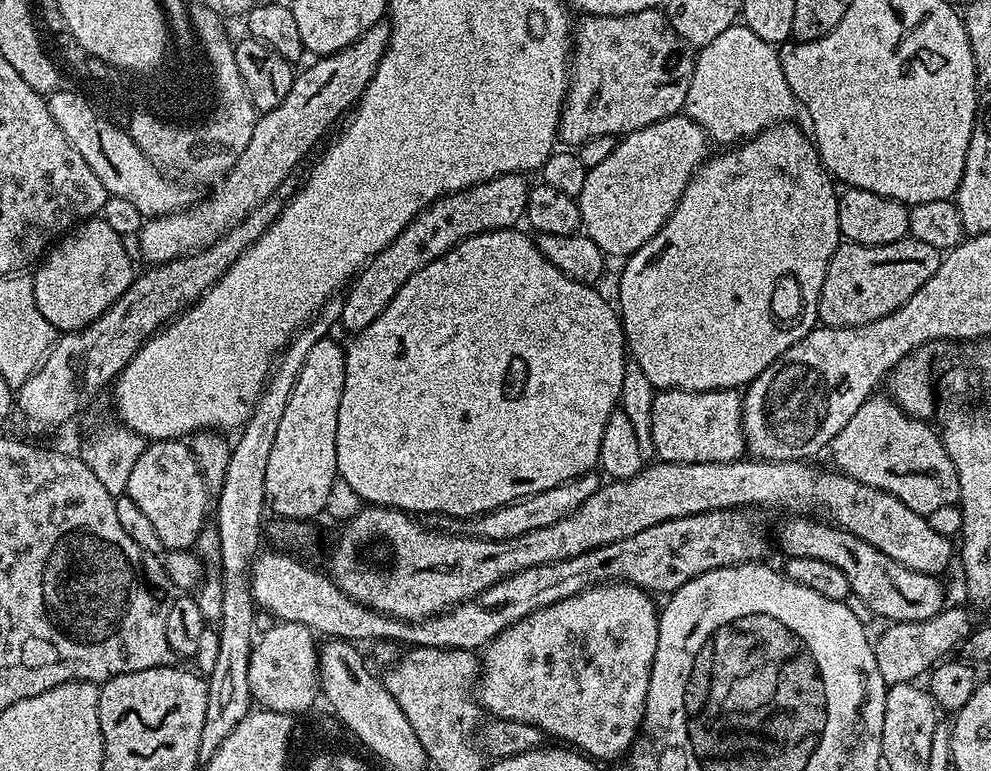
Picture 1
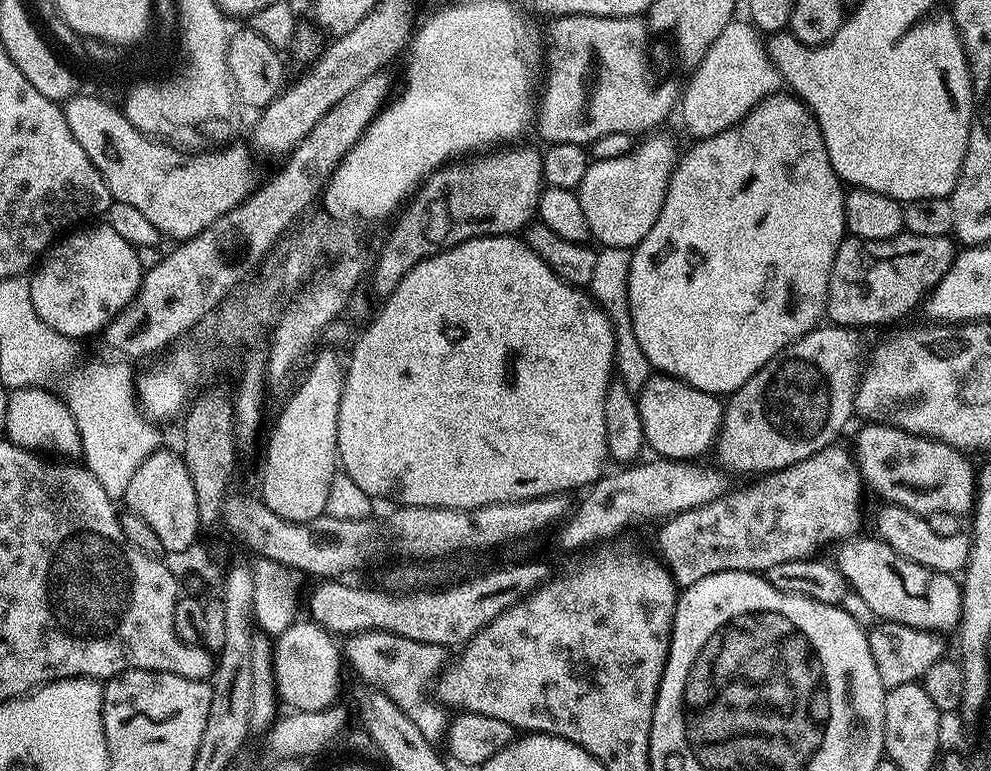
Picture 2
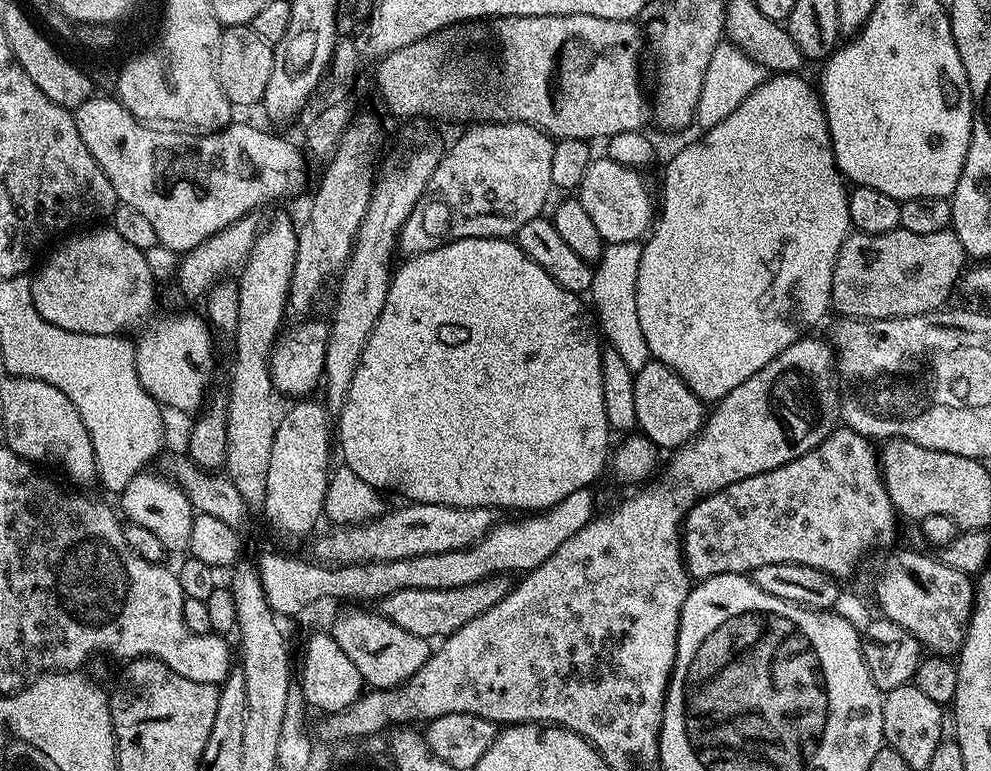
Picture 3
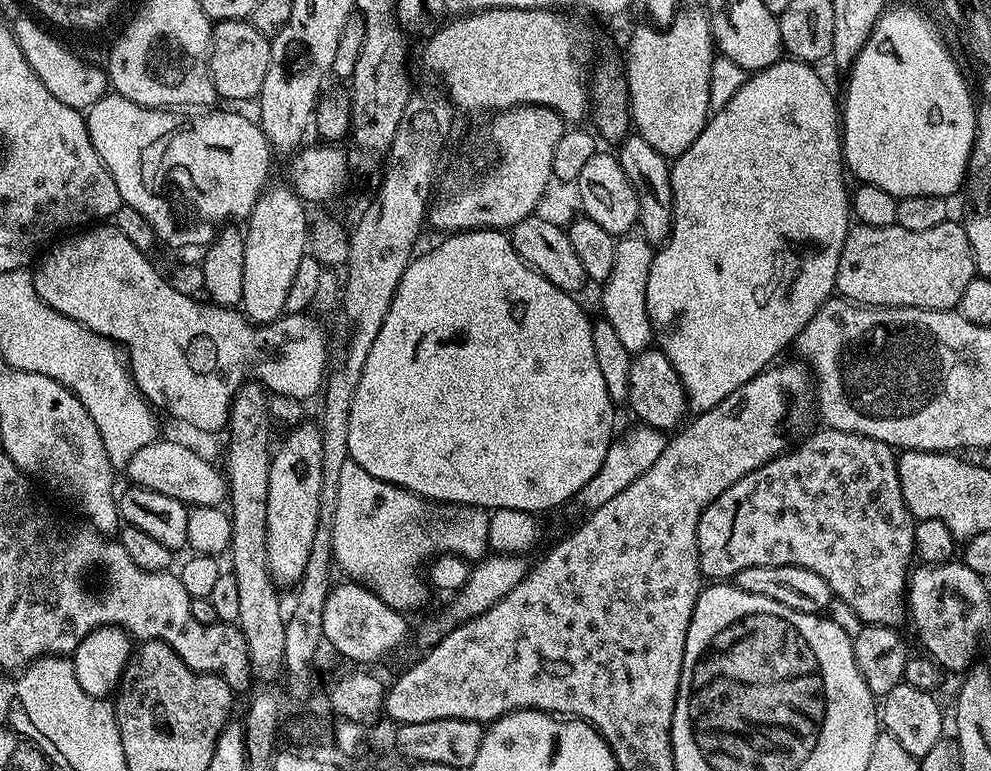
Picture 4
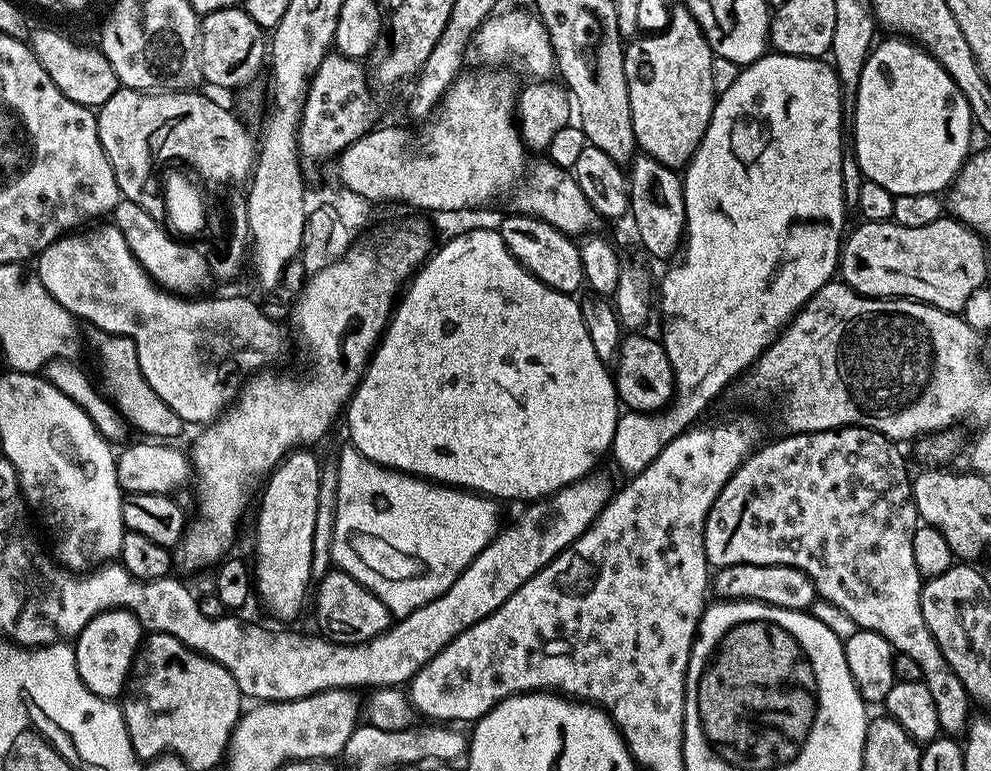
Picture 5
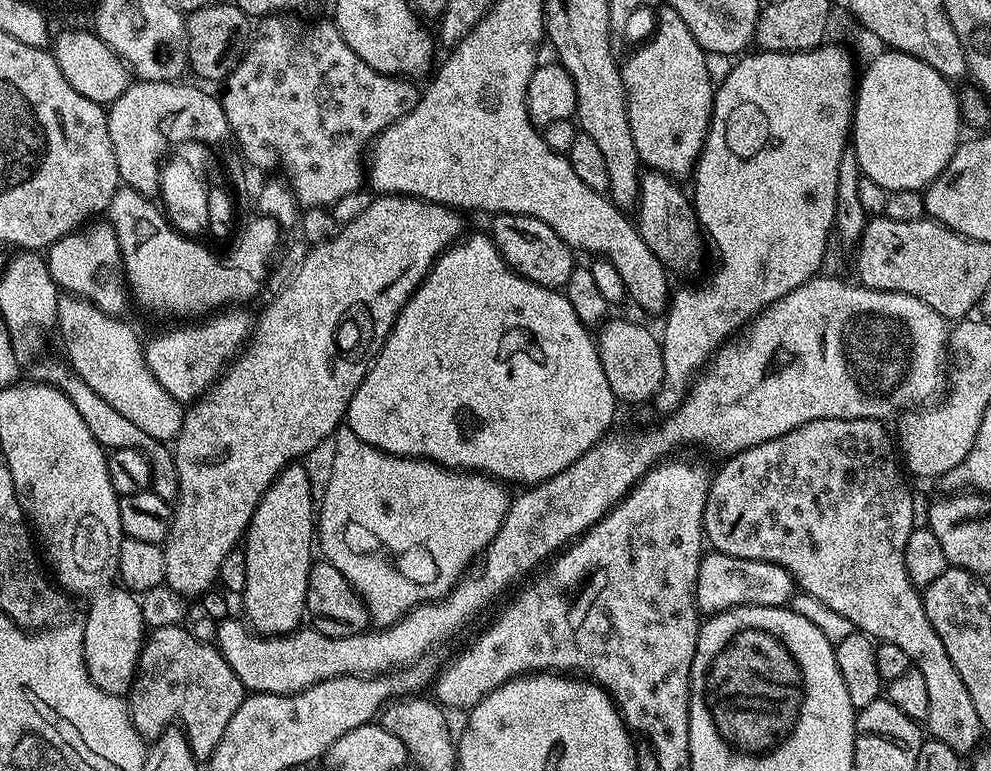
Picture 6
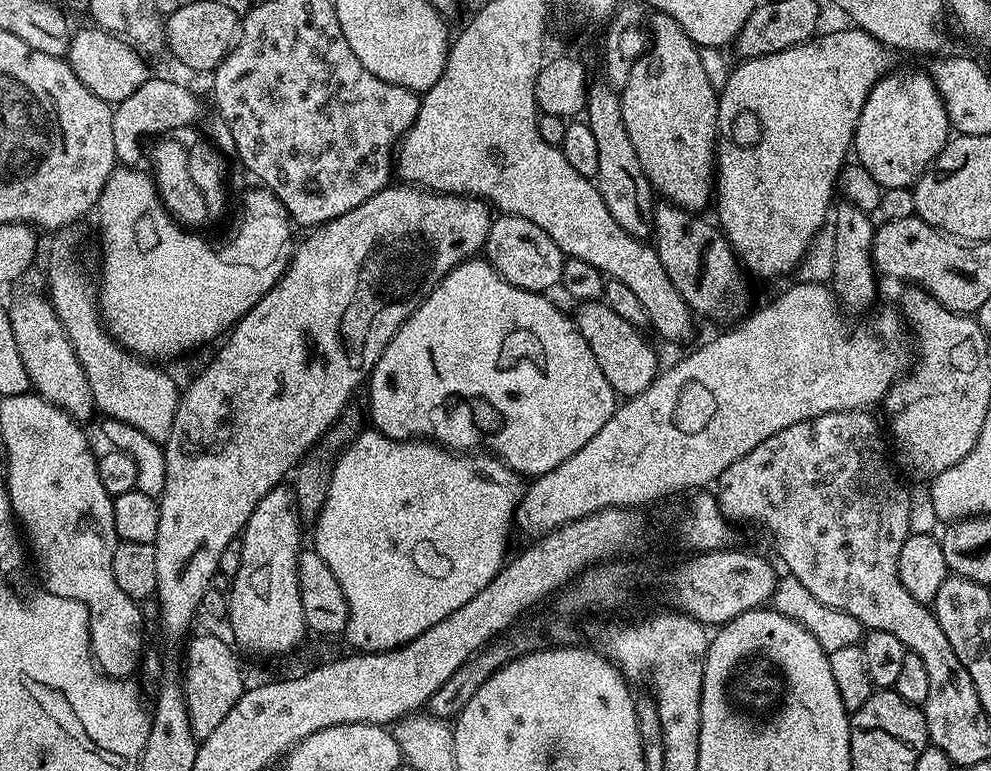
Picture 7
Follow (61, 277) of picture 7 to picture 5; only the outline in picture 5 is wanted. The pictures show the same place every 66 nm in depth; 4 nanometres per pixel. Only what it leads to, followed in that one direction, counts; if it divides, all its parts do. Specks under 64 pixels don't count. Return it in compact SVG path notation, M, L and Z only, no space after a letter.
M99 330L93 331L92 346L98 354L102 388L105 395L111 400L126 422L150 438L158 440L174 440L181 430L184 430L183 421L178 418L174 410L167 406L154 390L146 378L142 377L141 367L138 365L137 350L134 342L125 336L110 335Z

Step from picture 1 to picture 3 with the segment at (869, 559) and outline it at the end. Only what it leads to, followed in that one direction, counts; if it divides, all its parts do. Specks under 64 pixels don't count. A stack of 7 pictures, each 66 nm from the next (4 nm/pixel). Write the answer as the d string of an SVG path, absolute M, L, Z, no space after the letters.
M892 550L887 553L888 558L881 564L874 590L876 592L877 607L881 608L883 617L900 625L929 653L955 657L960 651L964 641L964 629L968 627L969 616L973 608L973 590L975 583L973 579L964 572L955 570L954 567L946 566L943 560L930 558L922 552L914 550Z

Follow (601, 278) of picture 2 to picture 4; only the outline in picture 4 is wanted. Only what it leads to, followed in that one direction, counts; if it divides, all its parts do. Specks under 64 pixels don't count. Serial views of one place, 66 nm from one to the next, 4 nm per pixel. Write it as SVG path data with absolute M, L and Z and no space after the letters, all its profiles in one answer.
M621 235L614 250L614 268L610 270L610 278L602 284L604 293L600 296L600 304L604 307L603 319L608 320L610 326L614 326L622 346L626 346L626 350L633 354L645 352L654 340L652 323L646 310L646 278L650 276L653 255L653 245L643 235Z

